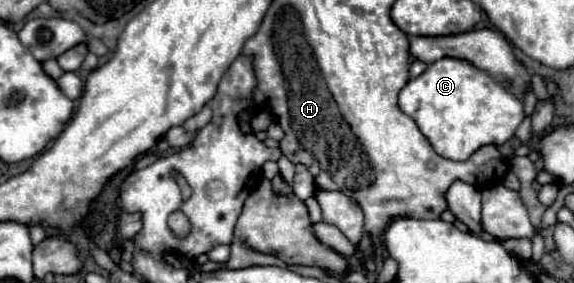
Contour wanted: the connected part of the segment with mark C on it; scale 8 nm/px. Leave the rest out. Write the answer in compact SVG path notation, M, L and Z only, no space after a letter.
M441 58L429 64L429 68L421 76L409 80L399 94L399 108L415 120L423 136L433 144L435 152L449 160L467 160L471 152L475 152L485 144L495 144L495 146L505 144L507 140L513 138L517 126L525 118L521 98L513 96L505 86L495 82L485 70L475 68L471 62L459 58Z

